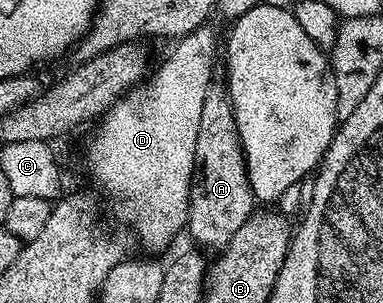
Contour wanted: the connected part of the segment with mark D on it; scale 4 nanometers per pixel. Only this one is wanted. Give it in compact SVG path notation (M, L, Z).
M203 25L191 35L182 36L173 47L174 52L159 65L154 76L151 74L145 82L135 86L128 97L120 98L105 111L98 132L86 147L86 167L91 177L112 198L122 199L123 217L137 220L134 231L150 253L162 253L158 251L164 250L177 237L178 230L187 226L200 108L204 106L204 93L212 82L213 75L210 74L214 71L214 54L220 51L219 44L218 47L214 44L214 31L210 25Z

